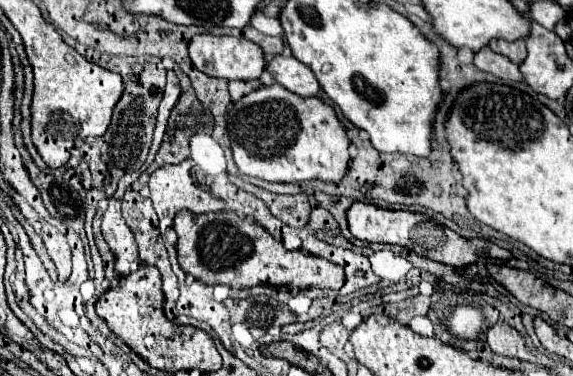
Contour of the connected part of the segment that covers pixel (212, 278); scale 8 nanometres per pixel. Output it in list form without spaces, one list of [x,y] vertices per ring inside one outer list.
[[[180,211],[174,219],[174,229],[178,233],[176,249],[180,267],[206,285],[222,283],[238,289],[254,285],[340,289],[344,285],[344,269],[340,265],[316,255],[304,255],[300,249],[284,249],[282,241],[274,239],[260,225],[240,219],[234,211],[216,211],[208,215]]]

